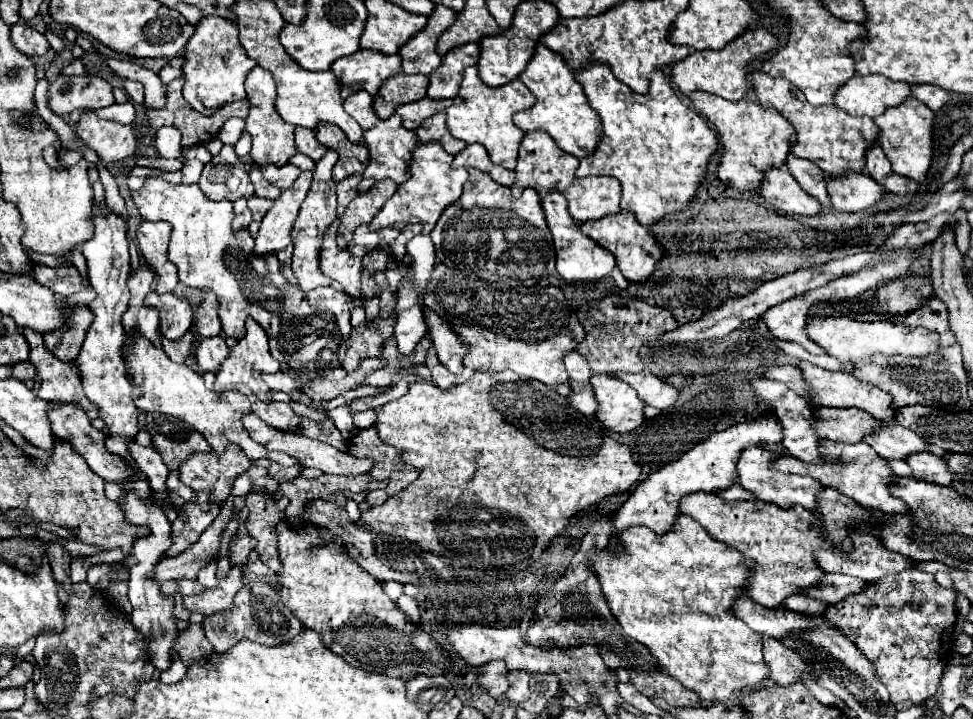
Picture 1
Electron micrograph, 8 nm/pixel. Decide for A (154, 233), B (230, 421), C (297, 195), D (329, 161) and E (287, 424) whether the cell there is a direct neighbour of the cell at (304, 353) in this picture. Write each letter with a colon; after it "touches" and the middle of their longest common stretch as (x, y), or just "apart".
A: touches (168, 244)
B: apart
C: touches (259, 255)
D: touches (311, 289)
E: apart

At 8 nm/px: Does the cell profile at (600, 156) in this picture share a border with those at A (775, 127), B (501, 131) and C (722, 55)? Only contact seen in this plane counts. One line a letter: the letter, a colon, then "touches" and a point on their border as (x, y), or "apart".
A: touches (708, 124)
B: apart
C: touches (671, 83)

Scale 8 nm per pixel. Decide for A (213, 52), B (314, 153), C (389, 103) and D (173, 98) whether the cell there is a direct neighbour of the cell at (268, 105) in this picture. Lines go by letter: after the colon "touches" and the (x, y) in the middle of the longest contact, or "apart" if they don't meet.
A: touches (244, 81)
B: touches (294, 140)
C: apart
D: touches (248, 108)

